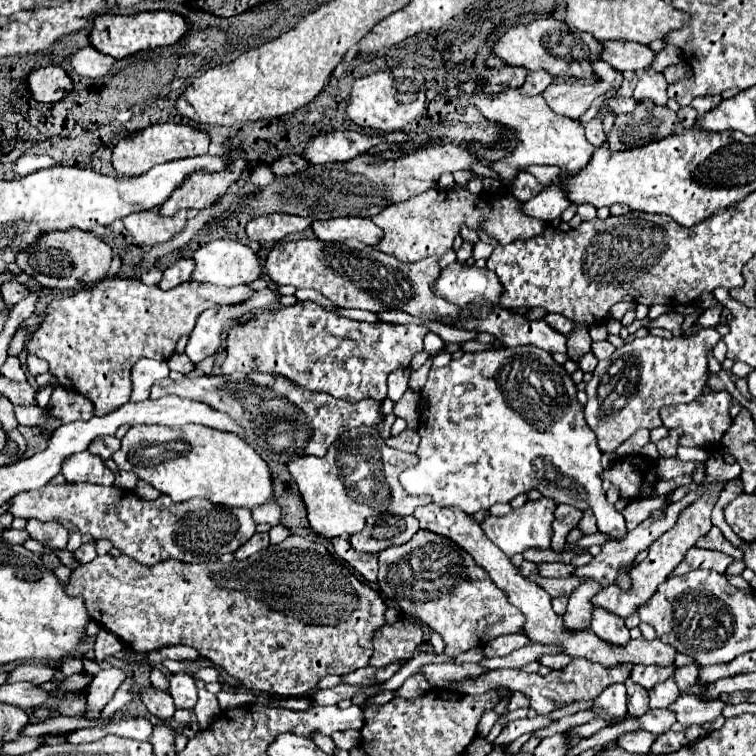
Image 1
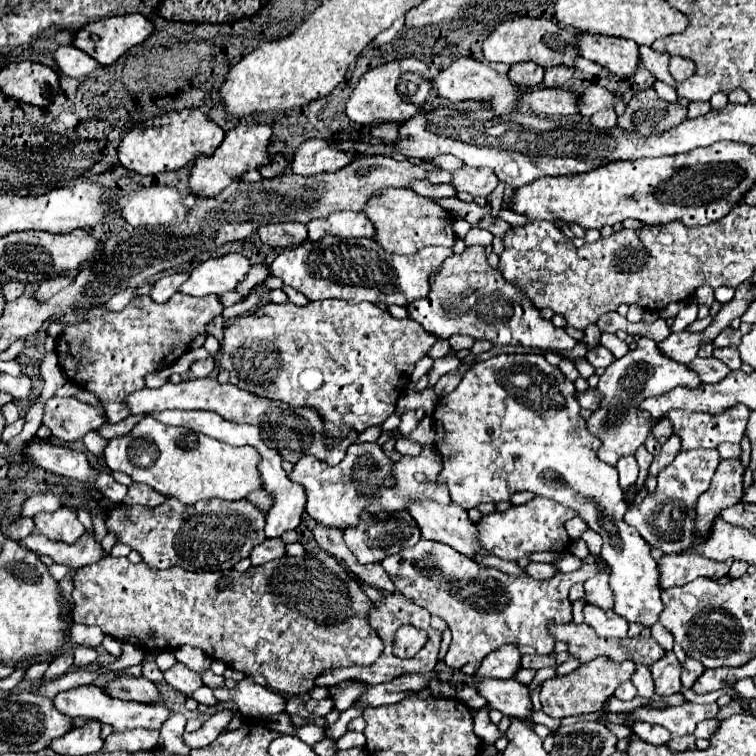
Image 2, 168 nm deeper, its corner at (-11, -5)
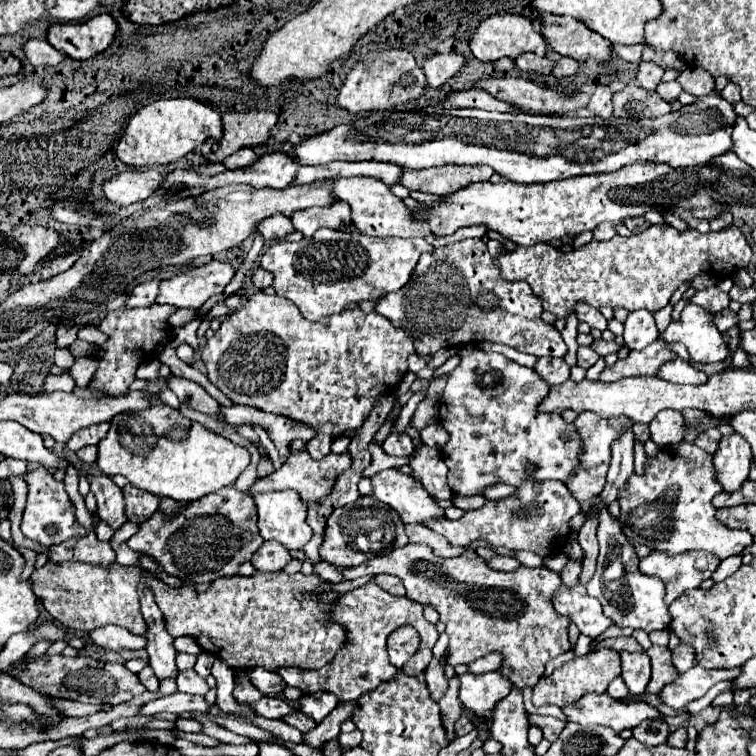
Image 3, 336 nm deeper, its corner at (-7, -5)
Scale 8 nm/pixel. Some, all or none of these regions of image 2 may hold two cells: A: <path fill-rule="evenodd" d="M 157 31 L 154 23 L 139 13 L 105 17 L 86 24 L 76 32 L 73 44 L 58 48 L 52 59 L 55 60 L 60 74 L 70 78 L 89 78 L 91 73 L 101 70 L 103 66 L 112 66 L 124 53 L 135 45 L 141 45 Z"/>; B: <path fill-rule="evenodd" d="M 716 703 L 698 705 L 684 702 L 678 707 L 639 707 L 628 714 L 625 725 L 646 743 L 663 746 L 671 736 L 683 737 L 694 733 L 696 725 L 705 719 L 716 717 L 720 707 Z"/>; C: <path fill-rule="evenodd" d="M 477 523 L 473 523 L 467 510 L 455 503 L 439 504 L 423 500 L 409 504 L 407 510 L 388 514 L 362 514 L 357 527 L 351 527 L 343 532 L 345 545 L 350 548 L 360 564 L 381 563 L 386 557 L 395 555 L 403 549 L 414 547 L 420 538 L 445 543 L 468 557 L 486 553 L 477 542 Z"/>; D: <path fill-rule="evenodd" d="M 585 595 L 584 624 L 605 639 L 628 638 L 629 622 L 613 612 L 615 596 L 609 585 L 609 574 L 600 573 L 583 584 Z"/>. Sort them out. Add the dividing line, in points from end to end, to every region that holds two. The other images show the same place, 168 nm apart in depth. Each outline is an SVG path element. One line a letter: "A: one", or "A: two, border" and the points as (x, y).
A: two, border (72, 46), (80, 48), (102, 66)
B: two, border (628, 725), (636, 719), (646, 720), (651, 723), (661, 724), (671, 735)
C: two, border (407, 509), (417, 524), (421, 537)
D: two, border (585, 604), (593, 604), (602, 609), (612, 610)

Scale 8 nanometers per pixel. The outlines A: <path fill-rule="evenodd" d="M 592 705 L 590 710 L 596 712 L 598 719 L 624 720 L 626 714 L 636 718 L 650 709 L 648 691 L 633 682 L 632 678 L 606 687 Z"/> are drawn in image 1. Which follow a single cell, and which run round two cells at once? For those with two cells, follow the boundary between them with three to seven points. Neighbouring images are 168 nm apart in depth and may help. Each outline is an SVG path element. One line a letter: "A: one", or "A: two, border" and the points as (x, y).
A: two, border (624, 683), (627, 697), (626, 710), (628, 713)

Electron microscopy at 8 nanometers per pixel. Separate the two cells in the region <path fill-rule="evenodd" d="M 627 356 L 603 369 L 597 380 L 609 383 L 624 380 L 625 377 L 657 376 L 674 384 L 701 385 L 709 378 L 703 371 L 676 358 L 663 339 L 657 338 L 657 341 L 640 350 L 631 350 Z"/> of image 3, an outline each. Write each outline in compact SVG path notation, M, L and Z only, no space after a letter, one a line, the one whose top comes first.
M659 338L640 350L631 350L627 356L603 369L597 380L609 383L625 377L656 376L666 361L677 359L676 354L668 350L667 342Z
M680 358L666 361L664 366L659 368L659 372L656 372L656 376L663 378L663 381L686 385L701 385L708 381L709 378L706 373L697 370L694 366L682 361Z

